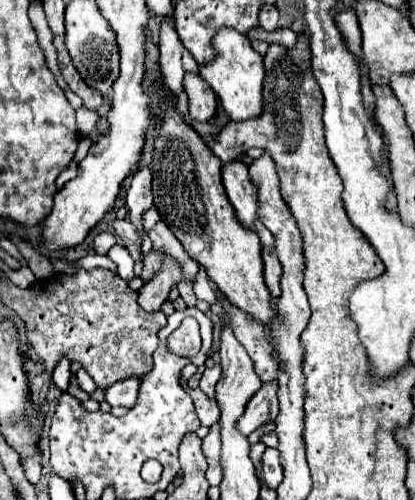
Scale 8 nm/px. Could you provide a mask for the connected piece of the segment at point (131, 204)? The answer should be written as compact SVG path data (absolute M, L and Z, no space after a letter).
M141 166L137 172L133 172L131 186L127 190L127 212L131 222L137 226L139 234L143 236L141 228L141 214L151 208L153 194L151 194L151 170L147 166Z

